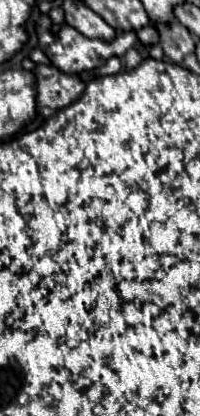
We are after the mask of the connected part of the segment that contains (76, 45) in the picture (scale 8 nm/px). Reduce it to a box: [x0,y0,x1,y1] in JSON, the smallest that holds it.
[37,16,137,74]

